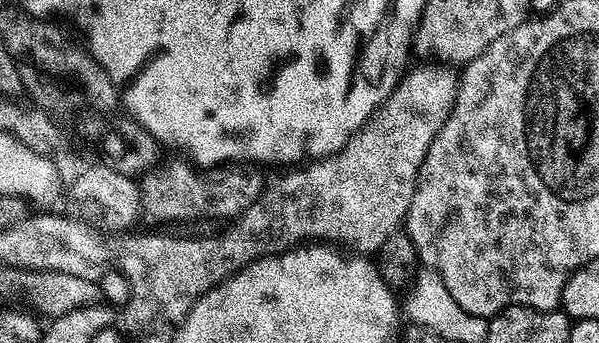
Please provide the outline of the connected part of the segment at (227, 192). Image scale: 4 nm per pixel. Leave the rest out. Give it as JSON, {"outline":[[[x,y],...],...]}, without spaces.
{"outline":[[[178,158],[172,159],[171,162],[162,160],[141,175],[142,210],[146,214],[150,213],[158,224],[176,221],[197,222],[205,220],[206,217],[237,220],[268,185],[268,179],[254,164],[222,164],[217,168],[201,170],[189,161],[186,162],[181,162]]]}

